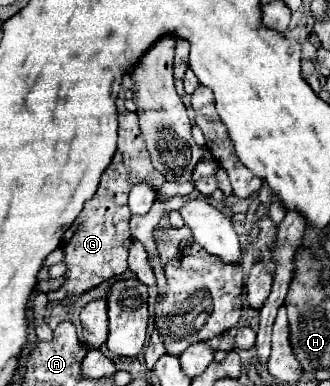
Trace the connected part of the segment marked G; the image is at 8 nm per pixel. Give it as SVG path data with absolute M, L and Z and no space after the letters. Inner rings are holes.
M118 110L118 152L122 154L120 164L110 164L104 170L104 176L100 180L96 196L88 200L80 216L74 220L74 224L68 228L68 232L62 238L62 248L66 252L64 262L68 264L66 280L56 290L50 292L50 300L64 300L68 294L82 294L94 286L98 286L102 280L108 280L112 276L122 274L128 268L128 248L132 242L130 234L130 210L128 210L128 192L136 184L150 184L150 188L158 190L166 180L164 176L152 168L148 150L140 138L138 130L138 118L134 112Z

